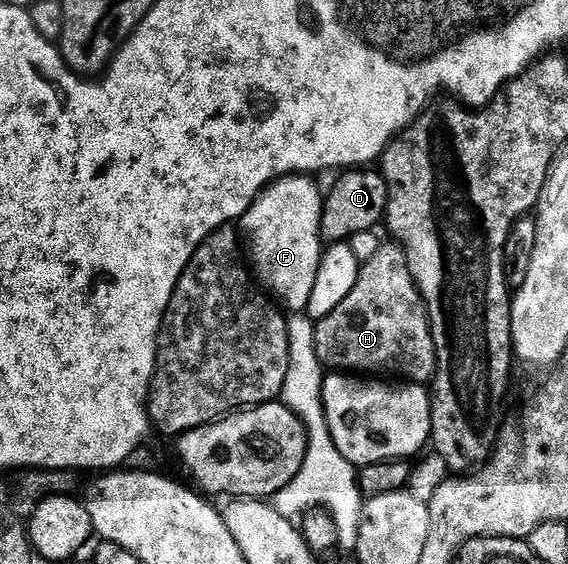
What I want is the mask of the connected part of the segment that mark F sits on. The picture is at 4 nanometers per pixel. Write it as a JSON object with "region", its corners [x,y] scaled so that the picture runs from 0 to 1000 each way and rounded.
{"region":[[[542,312],[488,316],[419,394],[421,413],[435,429],[435,449],[437,443],[444,449],[442,470],[447,479],[451,470],[456,505],[474,523],[484,525],[491,541],[507,553],[540,551],[563,473],[563,385],[570,374],[570,351],[567,337],[563,344],[549,323],[555,321]]]}

